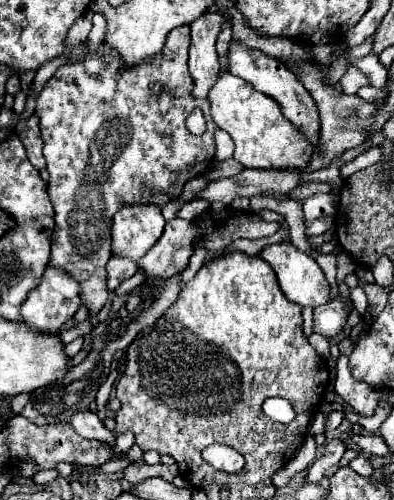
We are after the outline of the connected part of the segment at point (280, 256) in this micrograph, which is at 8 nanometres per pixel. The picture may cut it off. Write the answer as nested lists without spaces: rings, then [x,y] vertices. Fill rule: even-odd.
[[[285,242],[285,244],[271,244],[271,246],[265,246],[259,254],[265,262],[269,262],[269,266],[275,270],[277,274],[277,282],[283,290],[283,294],[299,304],[299,306],[309,306],[309,308],[317,308],[317,306],[323,306],[327,302],[331,302],[331,286],[323,274],[323,270],[317,266],[317,262],[313,258],[309,258],[307,254],[299,252],[291,242]]]

